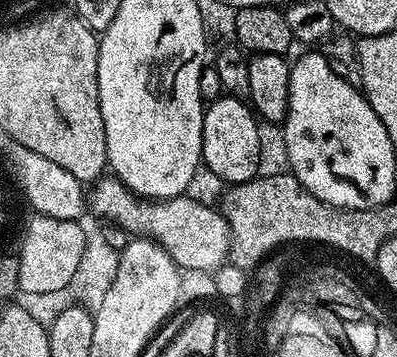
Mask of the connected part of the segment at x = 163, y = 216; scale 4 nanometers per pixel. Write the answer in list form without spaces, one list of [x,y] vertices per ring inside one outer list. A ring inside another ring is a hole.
[[[104,177],[90,188],[89,211],[96,220],[121,226],[132,236],[152,239],[167,250],[184,272],[203,270],[214,273],[228,262],[231,230],[222,210],[215,208],[214,211],[201,200],[189,196],[184,193],[172,199],[142,199],[119,179]]]

